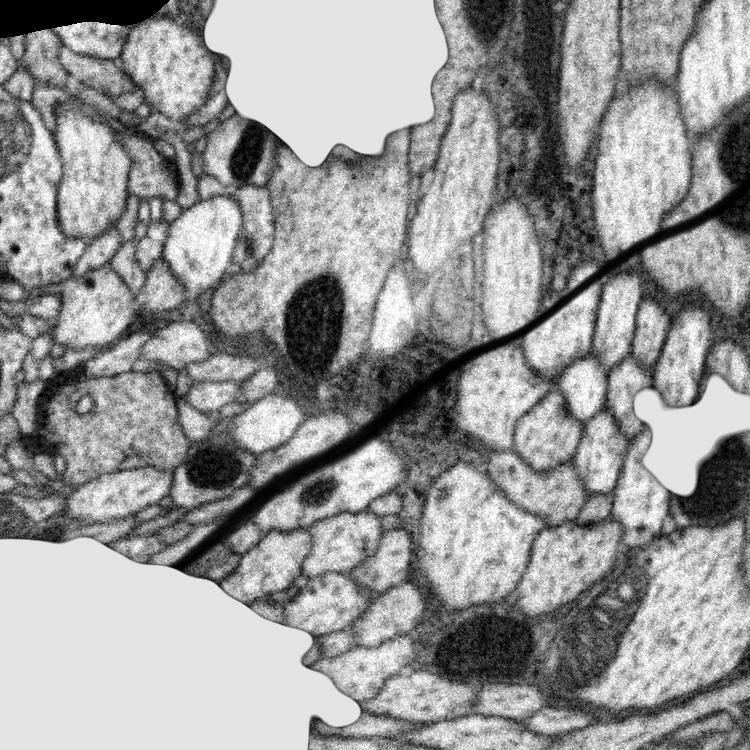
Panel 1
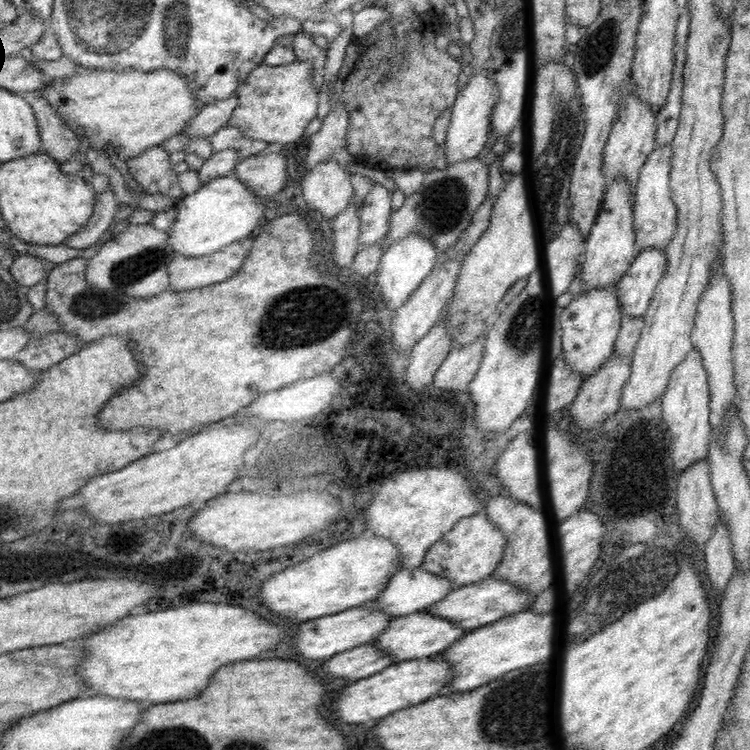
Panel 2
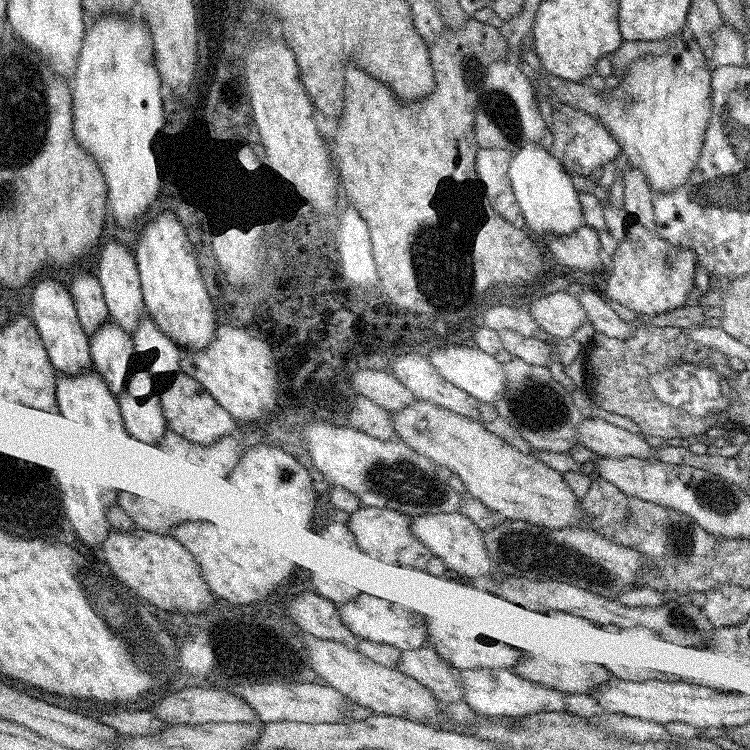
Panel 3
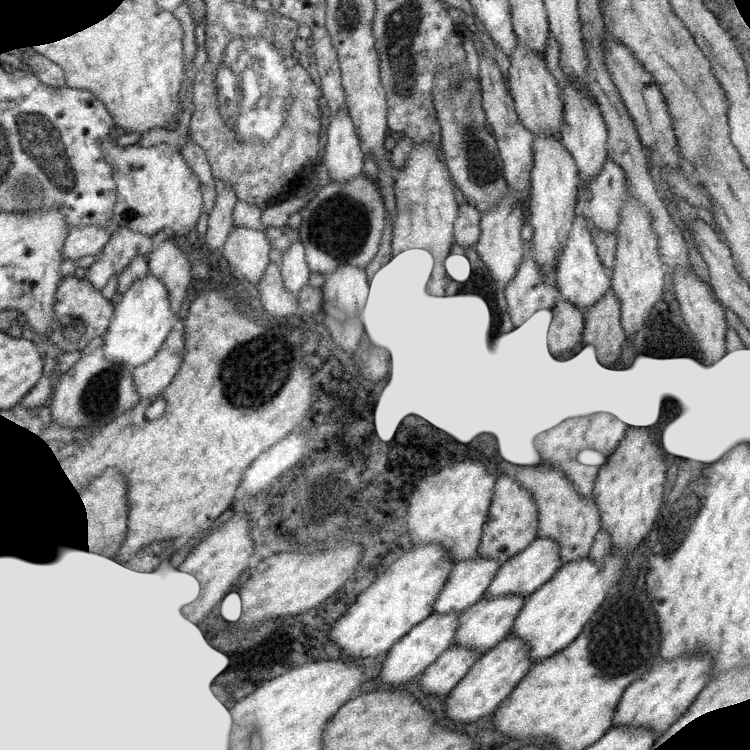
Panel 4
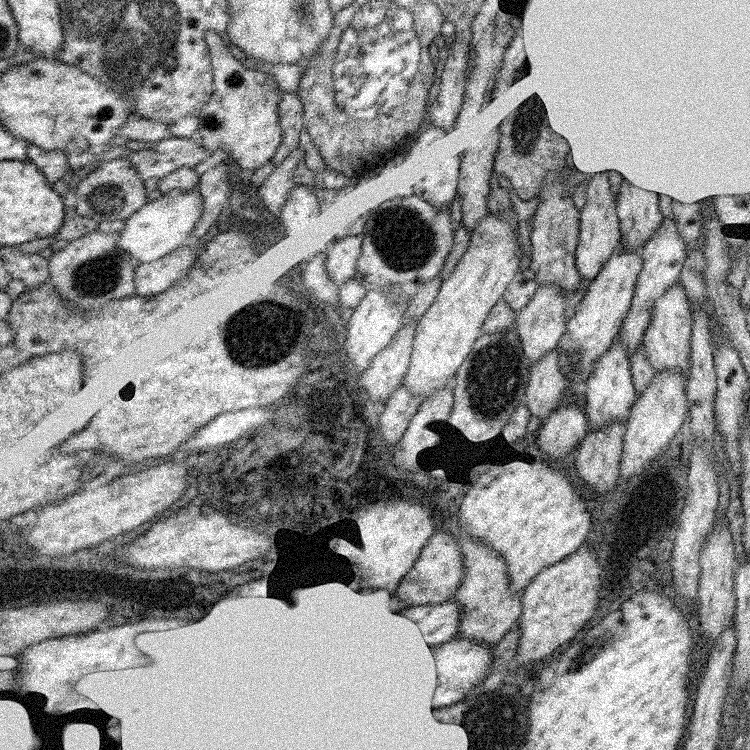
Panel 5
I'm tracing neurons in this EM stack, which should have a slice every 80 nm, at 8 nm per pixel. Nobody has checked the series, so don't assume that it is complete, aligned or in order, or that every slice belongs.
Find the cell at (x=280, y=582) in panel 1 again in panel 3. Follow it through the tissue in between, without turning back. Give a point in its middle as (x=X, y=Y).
(x=457, y=539)

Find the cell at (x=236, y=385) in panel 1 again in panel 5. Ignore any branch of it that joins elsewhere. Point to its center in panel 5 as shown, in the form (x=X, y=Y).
(x=340, y=259)

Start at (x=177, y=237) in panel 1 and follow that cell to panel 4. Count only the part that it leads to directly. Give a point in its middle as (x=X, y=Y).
(x=141, y=327)

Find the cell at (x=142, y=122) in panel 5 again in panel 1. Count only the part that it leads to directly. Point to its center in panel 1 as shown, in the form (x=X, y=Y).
(x=101, y=252)

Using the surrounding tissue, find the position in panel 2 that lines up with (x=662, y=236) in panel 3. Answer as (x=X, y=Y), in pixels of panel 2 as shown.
(x=225, y=99)

